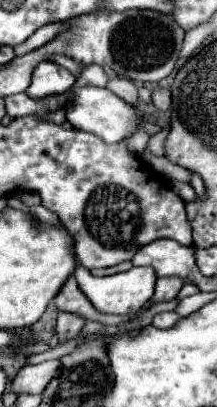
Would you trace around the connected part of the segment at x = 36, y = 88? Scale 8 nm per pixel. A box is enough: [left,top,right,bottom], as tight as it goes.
[28,61,74,99]

